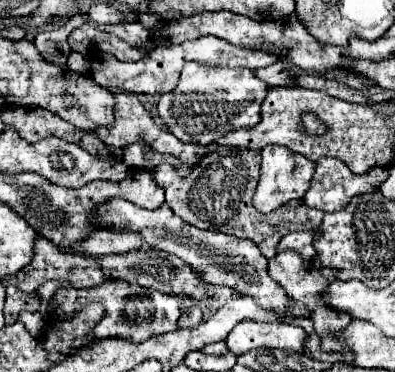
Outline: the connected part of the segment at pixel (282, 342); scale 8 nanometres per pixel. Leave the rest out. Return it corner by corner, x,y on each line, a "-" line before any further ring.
251,320
239,322
231,334
227,334
225,344
233,354
243,354
251,348
283,348
303,352
303,342
307,334
303,328
293,324
259,324

